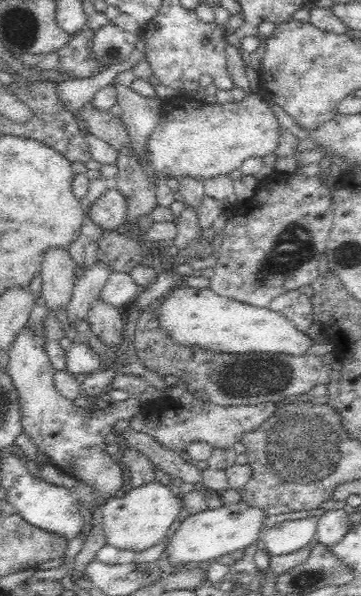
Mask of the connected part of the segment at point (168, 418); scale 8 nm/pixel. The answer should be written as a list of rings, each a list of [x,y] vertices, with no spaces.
[[[184,392],[177,400],[168,398],[166,403],[160,400],[146,403],[143,410],[129,422],[134,431],[151,435],[166,449],[175,452],[184,451],[190,441],[205,441],[213,448],[230,449],[249,431],[262,425],[274,413],[276,407],[278,405],[274,405],[274,402],[224,407],[196,400],[188,392]]]

